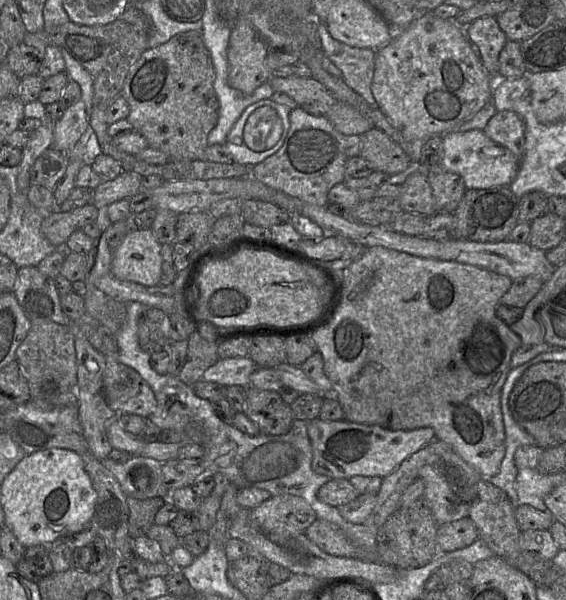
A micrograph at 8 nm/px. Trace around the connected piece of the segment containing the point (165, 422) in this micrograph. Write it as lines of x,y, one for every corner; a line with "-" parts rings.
171,375
162,389
154,394
157,406
148,419
161,429
172,429
180,433
182,443
193,442
201,445
204,454
200,462
206,473
222,473
238,488
264,489
272,496
301,496
314,509
319,519
334,523
343,530
358,547
358,559
379,562
377,530
370,530
364,523
354,524
346,521
338,507
318,499
318,491
331,478
316,473
312,468
313,449
307,430
308,421
295,418
290,430
281,435
248,435
220,419
211,402
198,397
192,385
184,383
177,375

